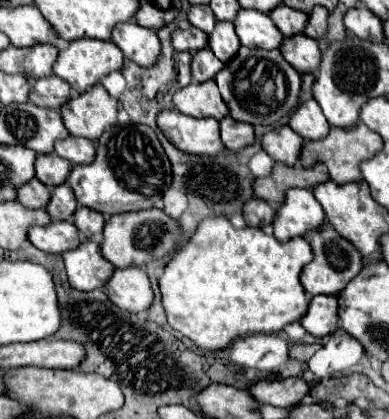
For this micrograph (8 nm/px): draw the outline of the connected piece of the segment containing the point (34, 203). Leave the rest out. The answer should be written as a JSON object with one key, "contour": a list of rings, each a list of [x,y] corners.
{"contour":[[[32,179],[28,185],[20,189],[18,201],[28,209],[44,209],[50,201],[50,191],[44,183],[40,183],[38,179]]]}

